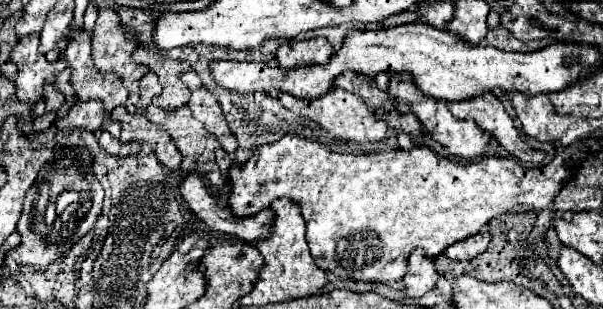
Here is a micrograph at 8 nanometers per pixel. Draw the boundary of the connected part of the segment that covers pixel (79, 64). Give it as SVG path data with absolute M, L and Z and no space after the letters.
M81 28L73 32L69 46L65 48L63 60L71 68L71 86L77 102L101 100L105 112L117 106L125 106L127 88L115 78L115 74L99 74L91 62L91 36Z

